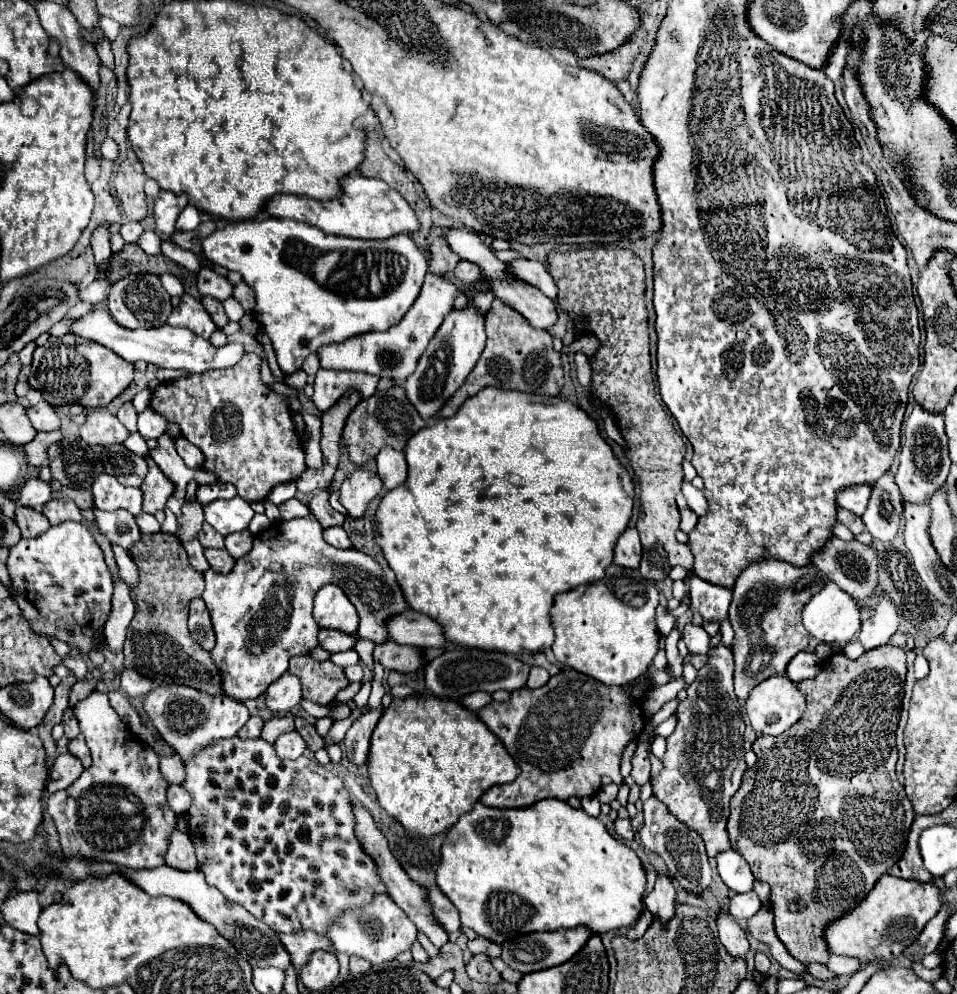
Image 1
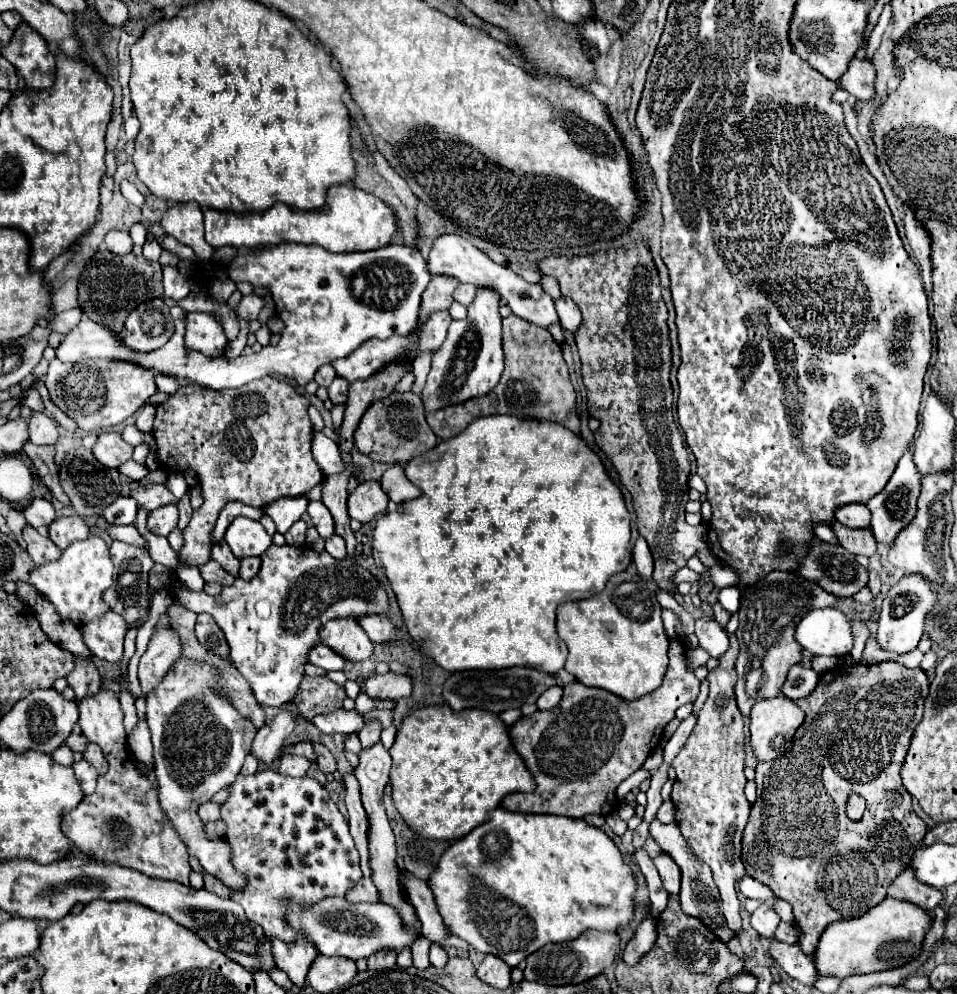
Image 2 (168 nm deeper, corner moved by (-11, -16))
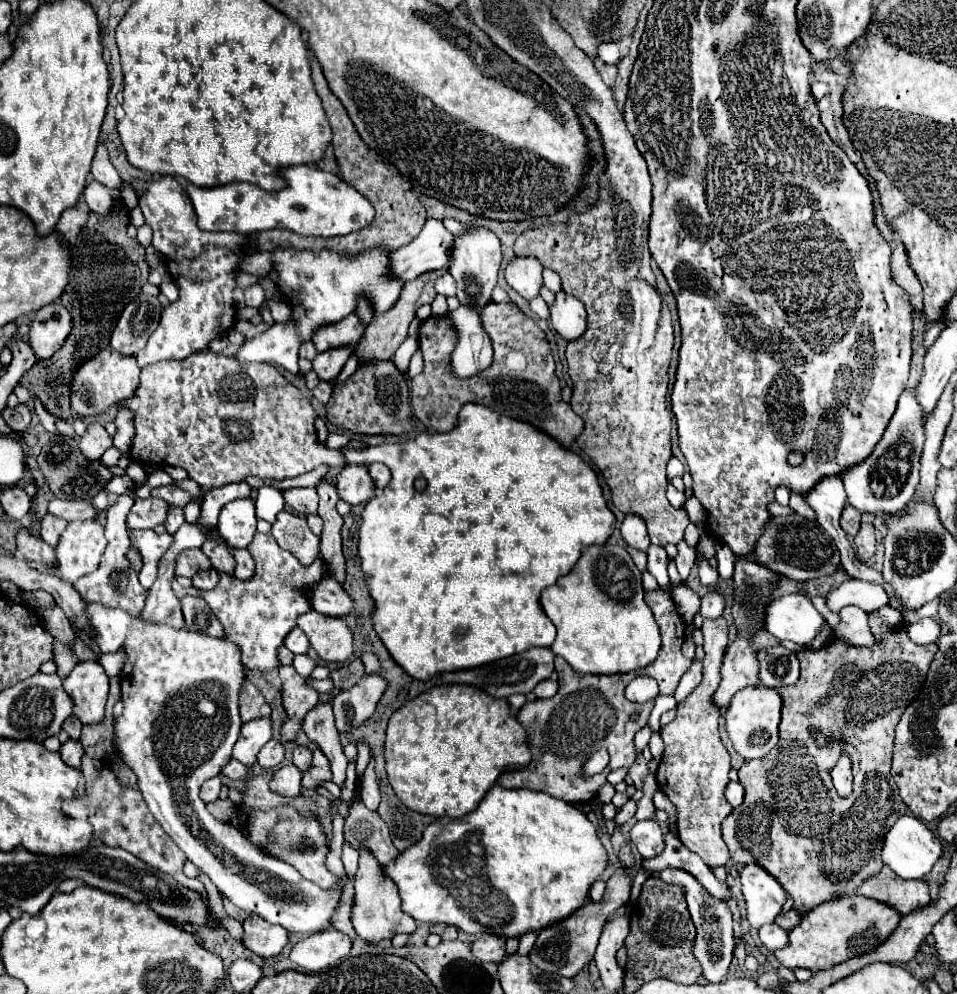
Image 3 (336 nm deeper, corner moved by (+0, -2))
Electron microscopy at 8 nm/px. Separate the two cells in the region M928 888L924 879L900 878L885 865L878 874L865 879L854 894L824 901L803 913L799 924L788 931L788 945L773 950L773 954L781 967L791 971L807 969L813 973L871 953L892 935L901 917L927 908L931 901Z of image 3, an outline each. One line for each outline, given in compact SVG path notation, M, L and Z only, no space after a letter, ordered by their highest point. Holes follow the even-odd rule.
M885 865L878 874L865 879L854 894L872 898L872 901L896 910L900 917L907 917L908 914L922 912L927 908L931 901L928 888L924 879L900 878Z
M855 894L839 896L818 904L802 914L799 924L788 931L788 945L773 950L781 967L794 971L807 969L813 972L827 970L851 958L871 953L883 944L900 922L900 914L872 898Z

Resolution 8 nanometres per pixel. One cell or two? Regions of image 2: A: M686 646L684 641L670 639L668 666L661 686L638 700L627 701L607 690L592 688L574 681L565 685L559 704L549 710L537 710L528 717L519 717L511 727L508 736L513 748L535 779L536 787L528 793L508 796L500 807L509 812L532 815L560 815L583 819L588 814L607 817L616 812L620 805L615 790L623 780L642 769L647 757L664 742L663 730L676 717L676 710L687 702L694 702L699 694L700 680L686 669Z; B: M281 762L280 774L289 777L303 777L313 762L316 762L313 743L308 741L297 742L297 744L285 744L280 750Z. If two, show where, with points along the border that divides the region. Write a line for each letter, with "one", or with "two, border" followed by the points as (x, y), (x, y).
A: one
B: two, border (281, 756), (286, 753), (304, 755), (312, 762)

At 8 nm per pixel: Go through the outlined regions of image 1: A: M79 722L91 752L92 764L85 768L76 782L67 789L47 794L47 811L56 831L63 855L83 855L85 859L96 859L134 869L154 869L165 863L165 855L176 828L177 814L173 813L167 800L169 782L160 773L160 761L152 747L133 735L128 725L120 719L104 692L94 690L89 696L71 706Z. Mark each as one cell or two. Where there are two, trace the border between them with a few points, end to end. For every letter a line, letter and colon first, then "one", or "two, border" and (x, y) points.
A: one

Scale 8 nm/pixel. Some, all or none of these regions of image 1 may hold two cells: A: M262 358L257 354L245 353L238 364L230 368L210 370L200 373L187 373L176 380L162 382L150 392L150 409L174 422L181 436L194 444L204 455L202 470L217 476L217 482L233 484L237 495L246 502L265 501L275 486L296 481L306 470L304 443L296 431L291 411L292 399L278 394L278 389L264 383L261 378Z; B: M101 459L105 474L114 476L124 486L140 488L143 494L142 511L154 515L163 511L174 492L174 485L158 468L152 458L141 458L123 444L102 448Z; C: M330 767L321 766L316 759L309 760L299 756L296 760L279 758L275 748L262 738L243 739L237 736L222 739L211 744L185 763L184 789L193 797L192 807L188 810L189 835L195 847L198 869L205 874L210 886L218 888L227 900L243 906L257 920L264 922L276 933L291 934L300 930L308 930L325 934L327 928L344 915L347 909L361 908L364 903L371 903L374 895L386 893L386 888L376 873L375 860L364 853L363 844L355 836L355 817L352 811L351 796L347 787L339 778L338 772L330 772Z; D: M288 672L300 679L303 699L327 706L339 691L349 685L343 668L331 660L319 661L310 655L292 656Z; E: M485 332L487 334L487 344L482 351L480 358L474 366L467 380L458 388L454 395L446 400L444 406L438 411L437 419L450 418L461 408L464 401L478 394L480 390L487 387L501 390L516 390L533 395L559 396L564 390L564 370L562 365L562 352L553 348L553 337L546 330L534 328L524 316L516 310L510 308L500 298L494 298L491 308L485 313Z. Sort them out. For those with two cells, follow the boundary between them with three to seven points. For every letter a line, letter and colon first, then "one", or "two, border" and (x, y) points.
A: one
B: two, border (147, 459), (148, 469), (139, 487)
C: one
D: one
E: one

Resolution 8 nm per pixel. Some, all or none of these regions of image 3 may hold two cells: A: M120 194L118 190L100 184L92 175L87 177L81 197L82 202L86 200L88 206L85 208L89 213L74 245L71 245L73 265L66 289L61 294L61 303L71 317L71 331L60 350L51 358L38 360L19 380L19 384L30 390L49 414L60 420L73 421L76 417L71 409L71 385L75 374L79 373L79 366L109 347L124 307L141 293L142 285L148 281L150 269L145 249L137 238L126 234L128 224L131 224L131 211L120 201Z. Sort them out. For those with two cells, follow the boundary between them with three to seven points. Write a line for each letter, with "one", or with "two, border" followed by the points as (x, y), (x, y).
A: two, border (119, 200), (104, 214), (89, 211)

